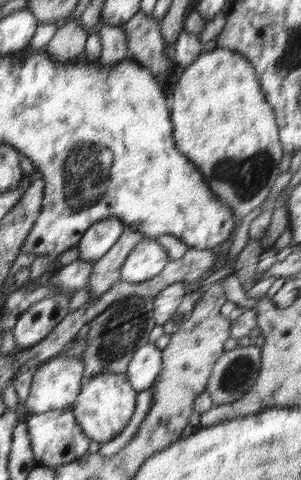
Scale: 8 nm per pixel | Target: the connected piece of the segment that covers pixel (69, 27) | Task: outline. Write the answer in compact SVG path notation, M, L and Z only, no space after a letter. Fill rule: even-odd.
M70 17L56 34L52 34L45 46L46 52L59 63L73 63L86 57L84 53L86 39L90 31L81 27L79 19Z

